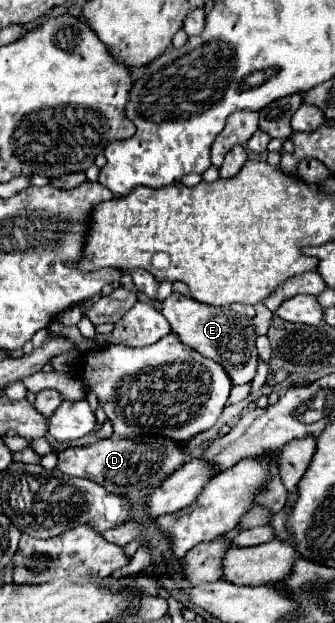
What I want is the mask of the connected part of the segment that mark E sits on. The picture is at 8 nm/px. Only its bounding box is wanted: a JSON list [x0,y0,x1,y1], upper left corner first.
[162,292,258,384]

